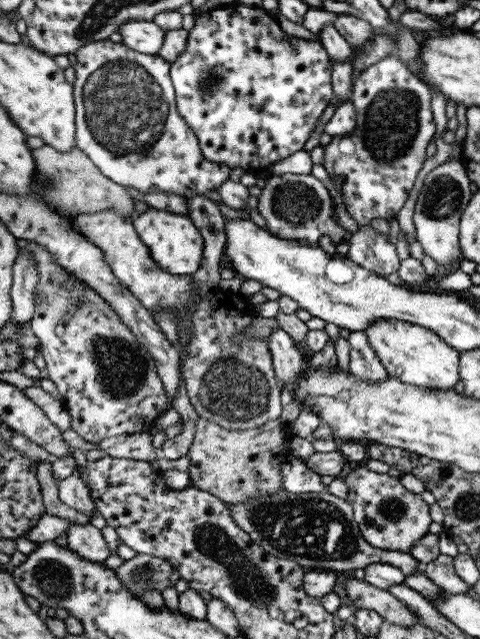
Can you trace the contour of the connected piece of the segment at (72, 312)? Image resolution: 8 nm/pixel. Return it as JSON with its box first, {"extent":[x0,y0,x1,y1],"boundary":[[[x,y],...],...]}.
{"extent":[18,238,169,446],"boundary":[[[20,238],[18,245],[21,251],[32,250],[37,261],[37,271],[39,271],[39,284],[36,292],[42,298],[42,303],[38,304],[34,314],[34,318],[30,320],[30,325],[35,331],[35,334],[41,339],[41,352],[46,362],[46,370],[48,378],[56,385],[58,393],[63,398],[62,401],[65,407],[73,417],[72,430],[78,433],[86,442],[94,442],[99,446],[104,438],[116,437],[122,434],[147,433],[151,428],[154,420],[167,408],[169,399],[167,399],[165,386],[162,384],[161,378],[158,376],[156,364],[153,357],[144,349],[140,343],[139,337],[128,327],[123,317],[97,292],[91,285],[88,285],[84,280],[74,277],[61,264],[57,264],[55,256],[51,252],[45,250],[44,246],[38,245],[34,240]]]}

